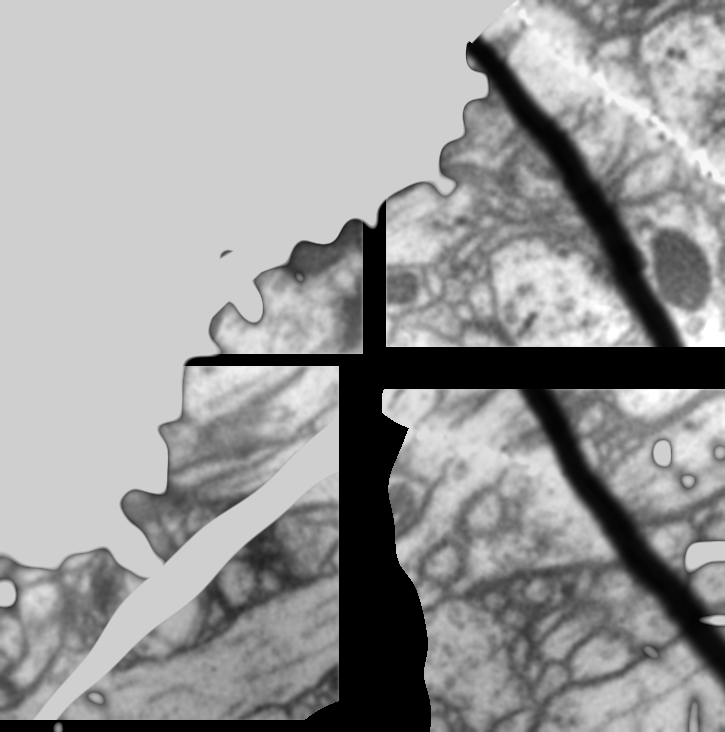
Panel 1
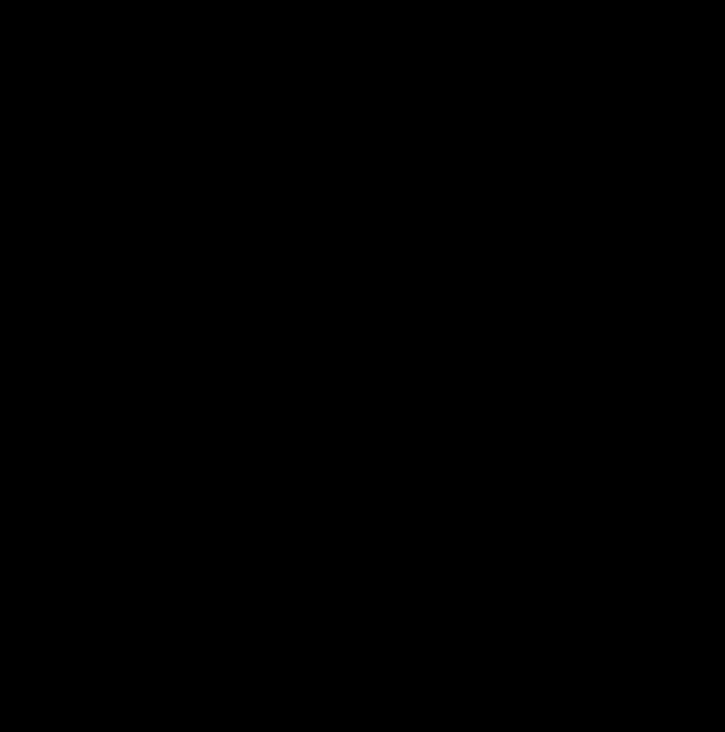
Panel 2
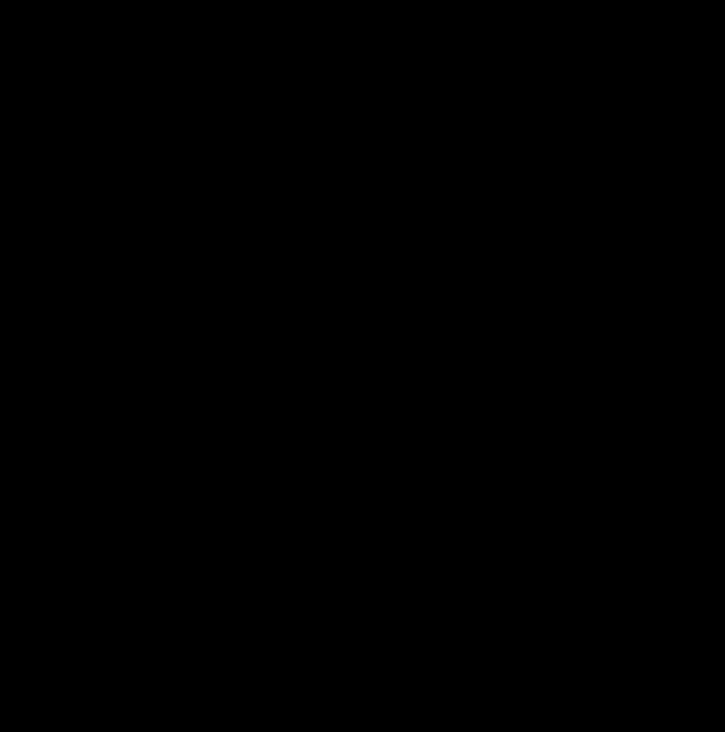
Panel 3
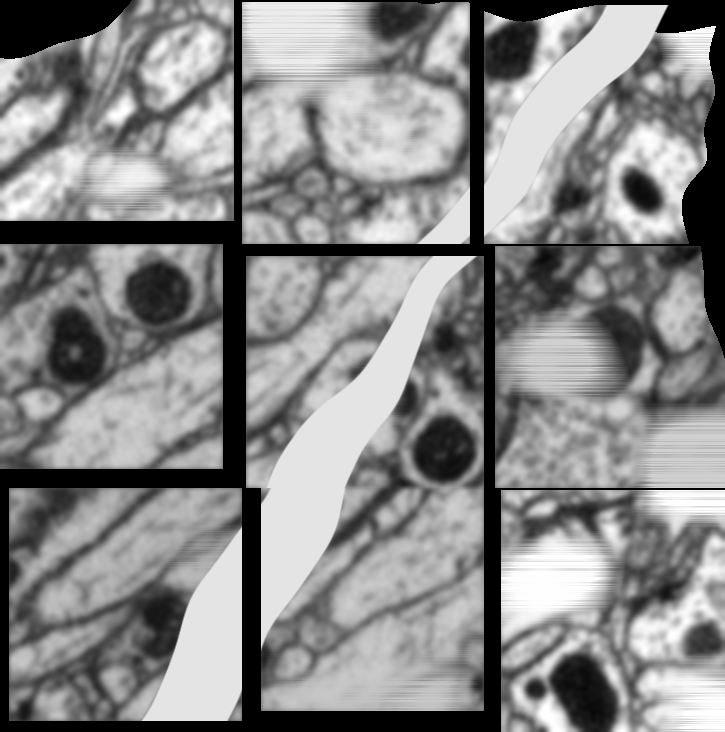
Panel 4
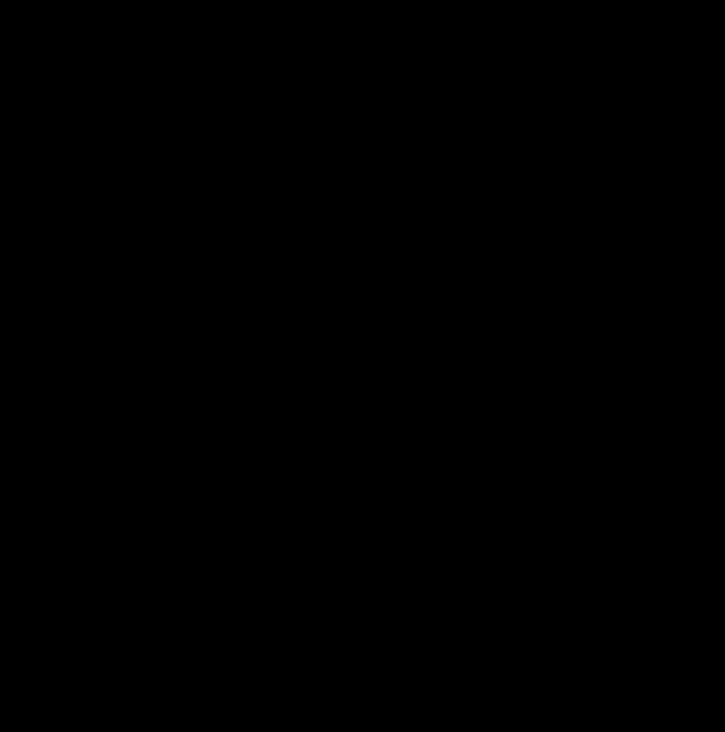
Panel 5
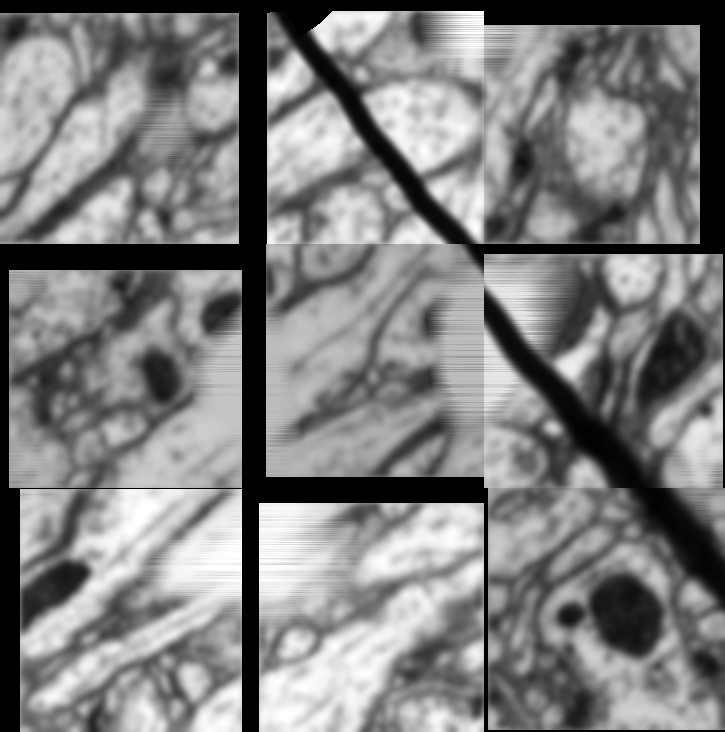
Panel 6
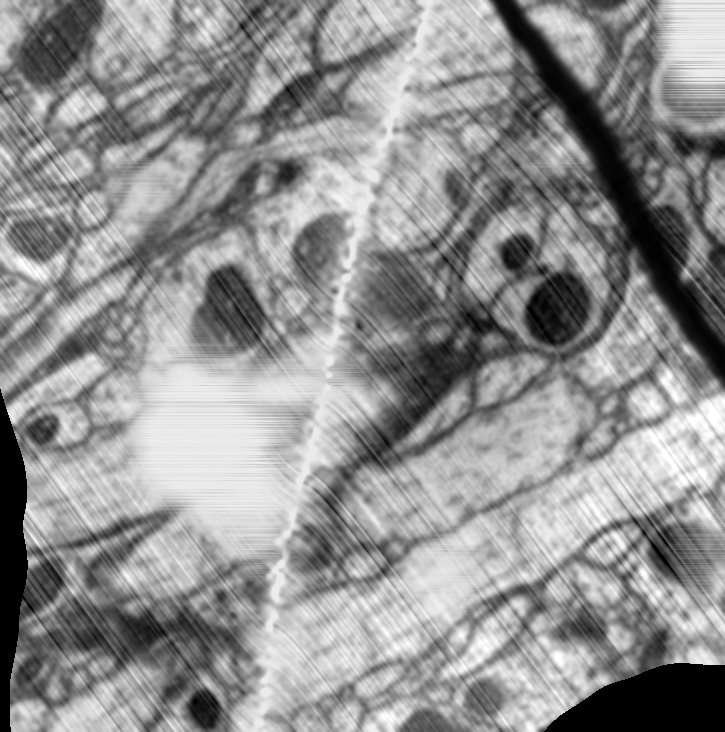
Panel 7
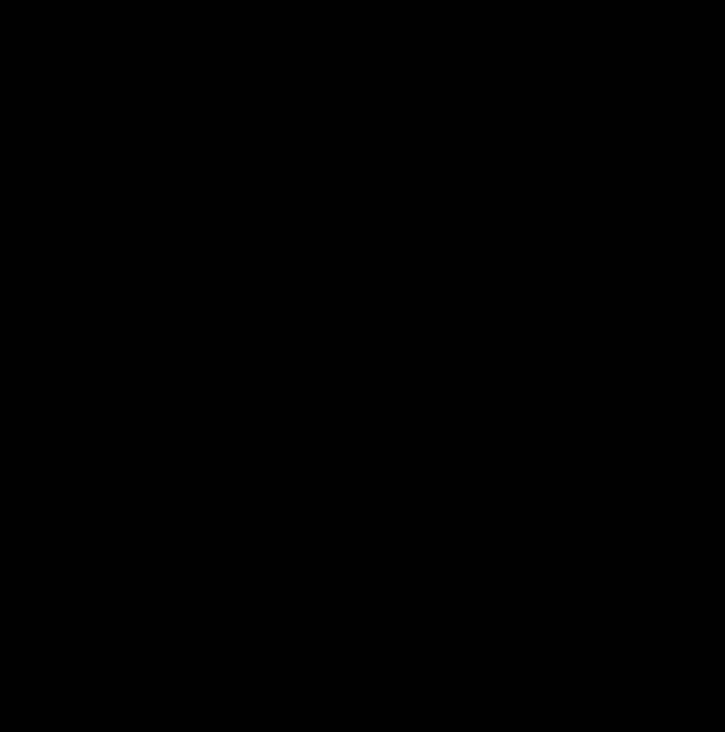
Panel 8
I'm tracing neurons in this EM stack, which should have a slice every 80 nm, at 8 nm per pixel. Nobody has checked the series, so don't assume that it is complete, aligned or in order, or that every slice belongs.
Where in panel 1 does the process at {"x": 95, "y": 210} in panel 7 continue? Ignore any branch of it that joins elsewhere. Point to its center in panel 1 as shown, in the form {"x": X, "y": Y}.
{"x": 485, "y": 515}

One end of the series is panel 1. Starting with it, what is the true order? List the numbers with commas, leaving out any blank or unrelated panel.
1, 6, 4, 7

